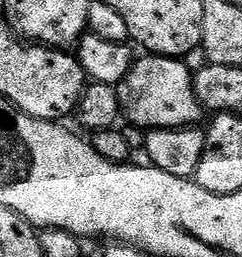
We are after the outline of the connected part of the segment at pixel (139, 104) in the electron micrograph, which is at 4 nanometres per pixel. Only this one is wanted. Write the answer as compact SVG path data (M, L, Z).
M143 55L140 61L138 58L132 64L131 70L125 75L125 79L120 81L117 86L119 107L128 126L150 131L152 129L186 129L200 124L199 120L205 116L205 110L195 95L193 69L192 66L187 66L187 63L186 60L177 57Z

